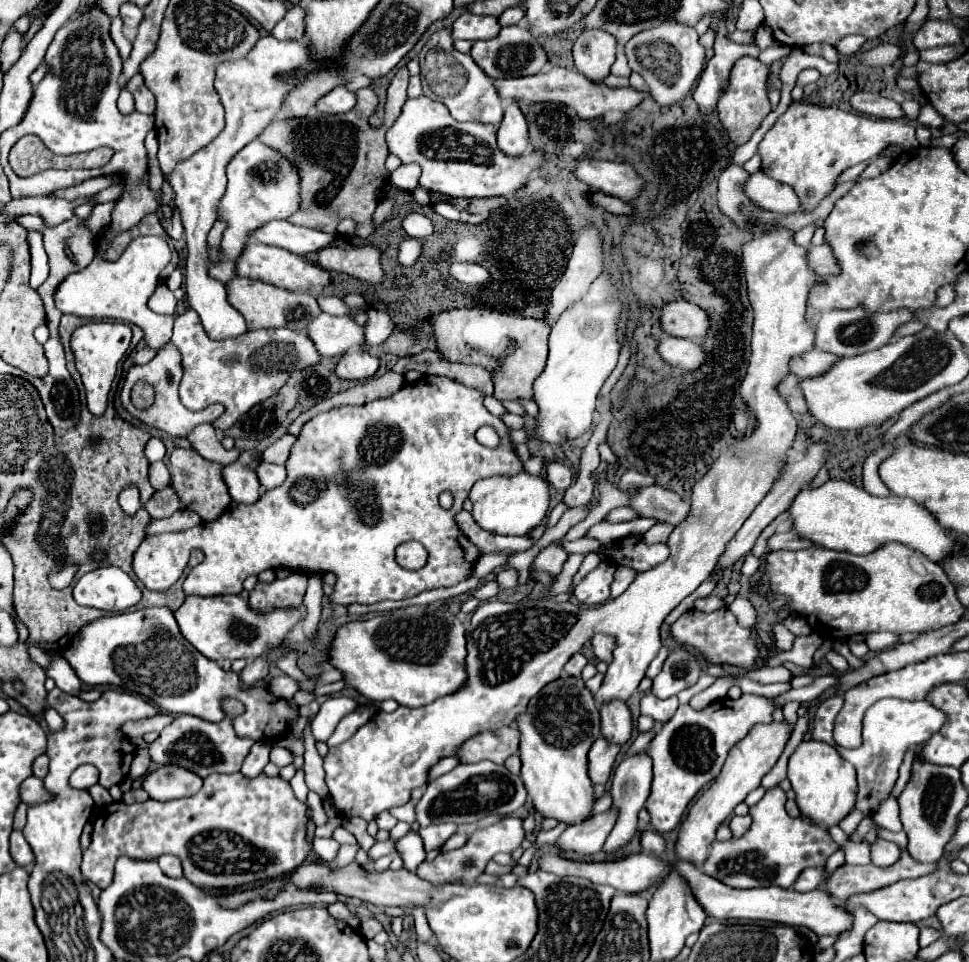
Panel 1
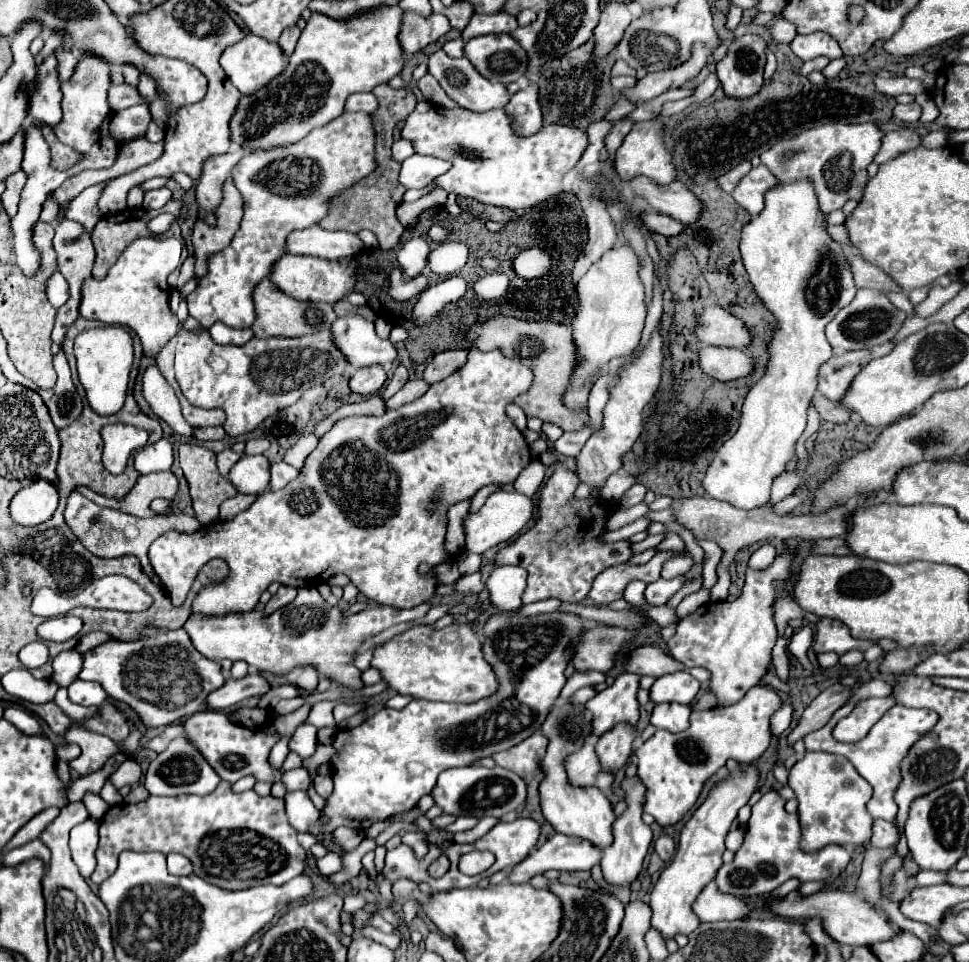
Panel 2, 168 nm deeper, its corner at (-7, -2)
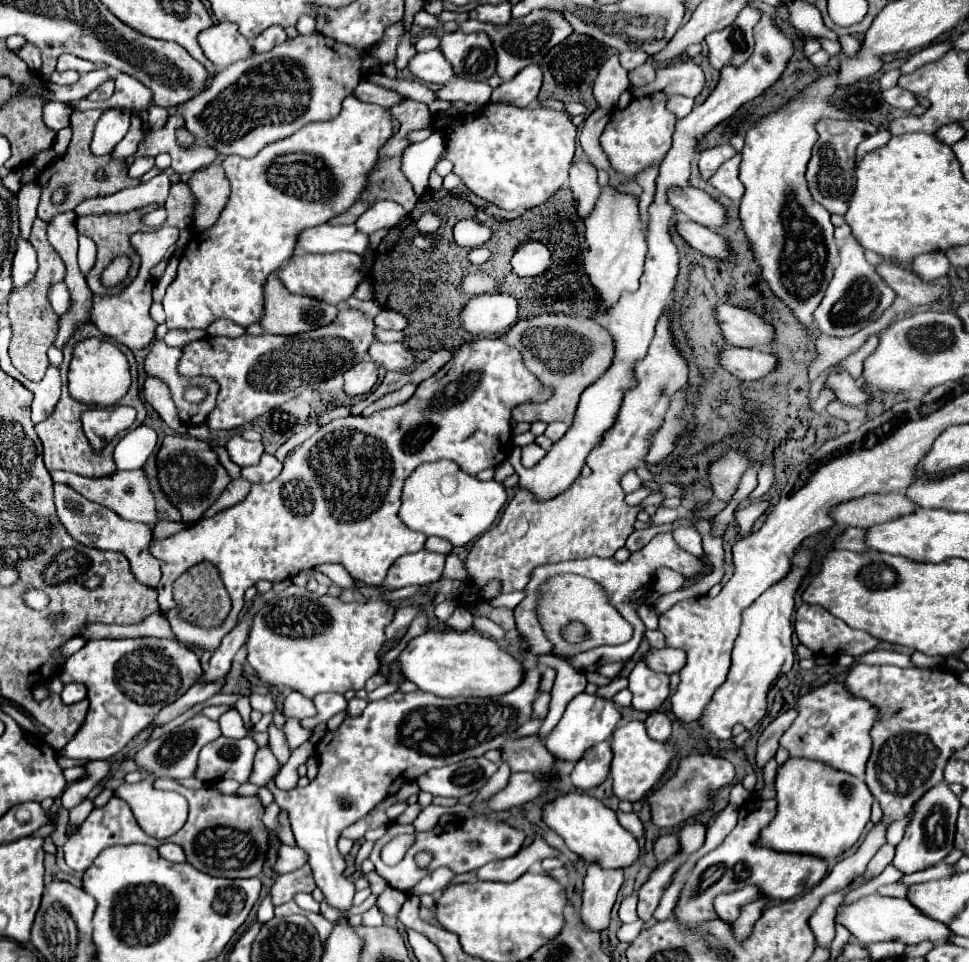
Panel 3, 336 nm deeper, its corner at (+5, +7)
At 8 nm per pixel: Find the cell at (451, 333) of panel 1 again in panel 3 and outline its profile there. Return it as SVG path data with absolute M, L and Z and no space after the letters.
M543 314L519 320L505 332L505 342L511 348L519 348L525 366L539 378L539 382L543 382L543 386L553 390L547 402L525 402L513 408L513 418L529 424L537 420L547 424L561 420L571 426L583 388L607 370L613 356L611 336L607 336L603 326L589 318L571 318L565 314Z

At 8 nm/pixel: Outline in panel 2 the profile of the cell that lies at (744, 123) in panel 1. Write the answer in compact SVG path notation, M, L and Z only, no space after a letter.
M743 35L717 63L717 77L729 97L751 97L763 85L767 43L761 35Z

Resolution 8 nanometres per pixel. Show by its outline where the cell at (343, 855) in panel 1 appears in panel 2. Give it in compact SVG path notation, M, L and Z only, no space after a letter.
M327 853L325 857L321 857L321 859L317 859L317 869L319 869L319 873L321 875L333 875L333 873L337 873L337 871L341 871L341 855L337 855L337 853Z

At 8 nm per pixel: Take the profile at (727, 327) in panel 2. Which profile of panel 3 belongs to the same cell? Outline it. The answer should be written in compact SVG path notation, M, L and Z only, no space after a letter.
M717 304L715 318L727 344L745 348L763 348L773 340L773 328L751 310L731 304Z

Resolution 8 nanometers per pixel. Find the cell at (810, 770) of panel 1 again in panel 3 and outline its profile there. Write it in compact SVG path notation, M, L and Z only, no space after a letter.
M789 758L777 770L775 790L777 816L761 832L759 844L779 852L813 854L825 860L837 858L859 840L871 816L873 796L867 784L819 760Z

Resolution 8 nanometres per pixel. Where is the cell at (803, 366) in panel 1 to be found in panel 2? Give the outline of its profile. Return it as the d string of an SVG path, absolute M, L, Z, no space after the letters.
M889 341L885 345L877 345L871 349L863 351L847 351L839 357L831 357L819 371L819 391L831 399L831 401L841 401L843 393L851 387L851 381L855 375L871 361L877 357L887 355L895 345Z

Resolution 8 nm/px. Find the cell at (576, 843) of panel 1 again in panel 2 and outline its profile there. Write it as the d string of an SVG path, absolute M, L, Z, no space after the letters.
M553 835L539 849L531 851L531 855L515 865L507 881L509 883L527 883L531 877L541 875L549 869L559 871L589 871L601 859L601 849L591 845L589 841L581 841L577 837Z

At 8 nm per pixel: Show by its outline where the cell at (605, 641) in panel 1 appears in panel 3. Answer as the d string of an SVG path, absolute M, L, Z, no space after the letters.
M651 648L643 656L643 662L655 672L673 674L673 672L679 672L685 666L685 652L677 650L677 648L661 648L661 650Z

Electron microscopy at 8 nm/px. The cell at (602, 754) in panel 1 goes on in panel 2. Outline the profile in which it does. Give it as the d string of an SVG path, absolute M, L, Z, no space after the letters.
M585 741L583 747L577 749L573 755L569 755L563 765L565 765L567 779L571 785L575 785L575 787L597 787L605 793L611 791L613 775L607 775L601 771L593 741Z

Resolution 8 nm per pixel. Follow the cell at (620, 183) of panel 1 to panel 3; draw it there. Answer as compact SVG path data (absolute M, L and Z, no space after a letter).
M693 186L671 188L667 192L667 200L675 208L675 212L687 216L689 220L701 226L715 230L725 224L725 208L699 188Z

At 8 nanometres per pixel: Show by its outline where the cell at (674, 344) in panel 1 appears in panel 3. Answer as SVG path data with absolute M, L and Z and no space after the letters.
M725 346L717 354L719 366L739 380L759 380L775 368L775 356L757 348Z

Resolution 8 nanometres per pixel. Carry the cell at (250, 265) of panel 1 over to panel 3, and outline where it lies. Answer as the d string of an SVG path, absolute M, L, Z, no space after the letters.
M351 252L293 254L289 258L287 266L277 270L277 276L289 292L309 296L309 298L315 298L315 300L323 300L327 304L337 306L343 300L347 300L355 292L357 284L363 280L361 266L363 266L363 258L359 254L351 254Z

